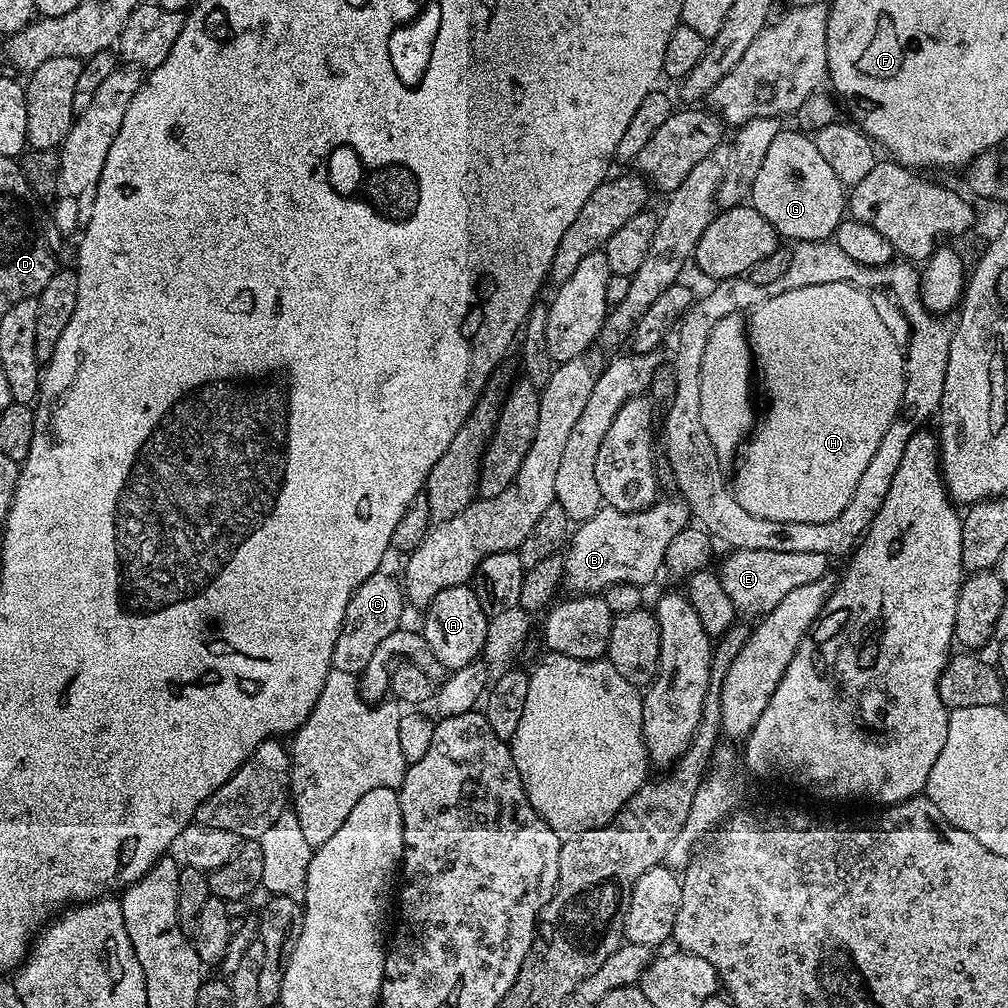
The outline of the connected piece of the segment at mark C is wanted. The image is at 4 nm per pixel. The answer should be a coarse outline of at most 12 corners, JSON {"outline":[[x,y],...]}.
{"outline":[[387,570],[354,590],[333,669],[366,670],[401,627],[406,597]]}

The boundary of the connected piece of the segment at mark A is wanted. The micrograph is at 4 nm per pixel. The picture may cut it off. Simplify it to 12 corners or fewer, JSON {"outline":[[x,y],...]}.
{"outline":[[468,584],[438,590],[422,631],[444,668],[483,653],[489,616]]}

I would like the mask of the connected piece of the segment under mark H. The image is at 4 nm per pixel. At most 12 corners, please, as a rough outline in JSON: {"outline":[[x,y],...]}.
{"outline":[[865,289],[751,309],[738,506],[846,510],[906,400]]}

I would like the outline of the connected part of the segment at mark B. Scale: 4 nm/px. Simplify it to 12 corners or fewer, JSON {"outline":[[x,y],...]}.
{"outline":[[679,499],[602,506],[573,531],[563,587],[647,587],[689,527]]}

